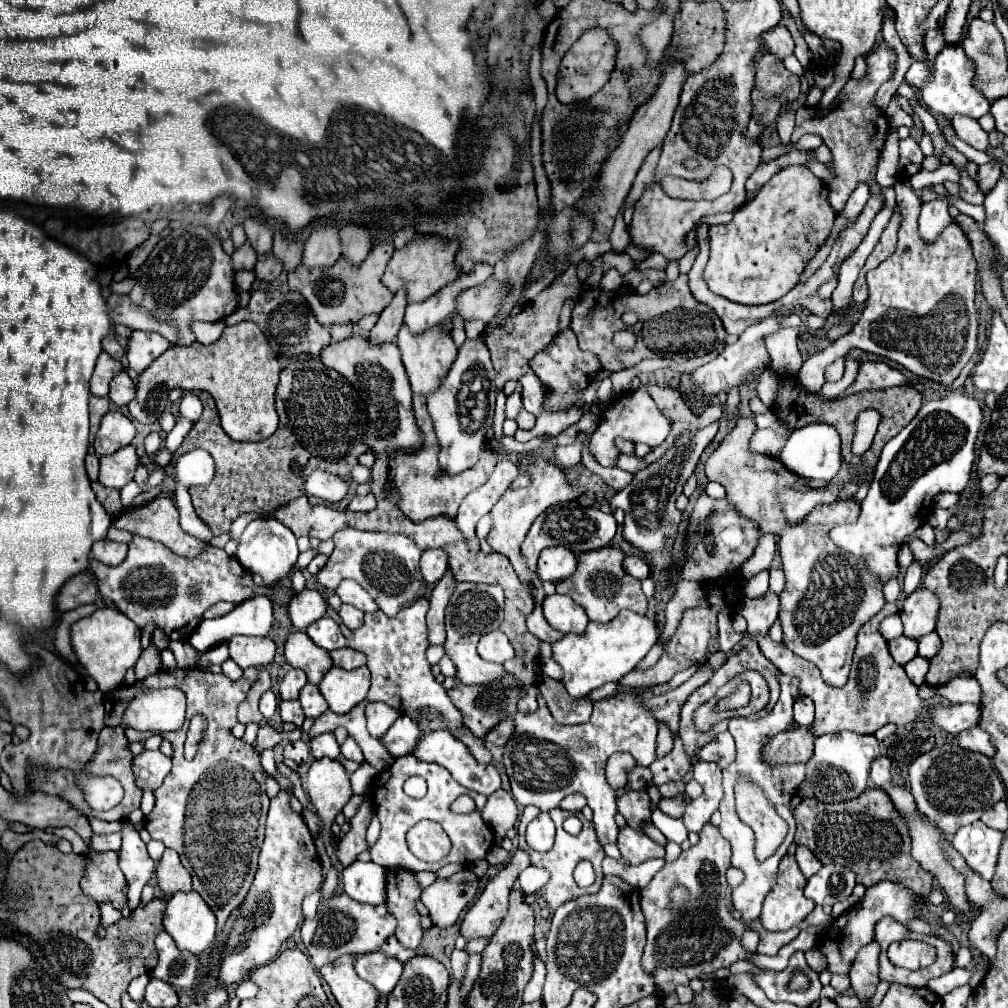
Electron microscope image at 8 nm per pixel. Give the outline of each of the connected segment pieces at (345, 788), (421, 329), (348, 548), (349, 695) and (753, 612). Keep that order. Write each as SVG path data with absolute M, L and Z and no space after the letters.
M337 759L313 761L307 775L307 795L315 813L321 817L325 827L329 827L353 795L343 765Z
M477 265L477 269L473 269L473 273L469 273L465 277L459 277L449 287L443 287L439 291L439 295L433 295L433 299L429 299L425 303L407 305L403 323L409 327L409 331L413 335L425 333L427 329L439 325L441 319L447 319L453 313L453 299L461 291L483 283L485 279L491 277L491 273L493 273L493 267L489 267L489 265Z
M345 529L339 531L335 537L335 549L323 567L317 573L317 581L327 589L335 589L343 579L357 581L379 605L379 609L393 617L399 609L411 605L423 593L423 575L419 571L419 557L421 551L407 535L393 535L393 533L365 533Z
M331 667L331 671L319 683L319 691L335 713L349 713L357 703L367 697L371 673L367 667L345 671Z
M741 607L739 613L747 619L749 627L747 633L751 635L767 635L771 625L777 621L777 611L775 607Z

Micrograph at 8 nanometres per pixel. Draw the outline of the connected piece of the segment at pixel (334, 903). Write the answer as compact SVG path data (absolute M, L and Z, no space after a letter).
M345 893L335 895L335 899L325 901L313 919L307 919L301 927L301 937L307 947L307 953L313 965L319 969L327 963L333 963L341 955L361 955L377 951L387 937L395 933L397 919L389 913L385 905L367 905L351 899Z

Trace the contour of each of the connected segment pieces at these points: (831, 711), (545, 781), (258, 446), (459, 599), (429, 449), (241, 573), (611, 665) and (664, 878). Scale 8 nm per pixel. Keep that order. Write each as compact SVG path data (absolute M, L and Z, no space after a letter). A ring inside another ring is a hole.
M885 603L885 607L875 615L875 619L867 621L859 629L849 683L839 689L829 687L821 679L819 669L813 663L793 655L783 643L773 643L769 639L769 635L761 637L761 639L753 637L759 643L763 655L769 661L773 661L781 669L781 673L799 679L799 695L813 699L815 721L811 725L811 733L815 737L819 737L821 733L839 733L839 731L855 731L855 733L863 733L863 735L873 735L877 729L881 729L887 723L907 725L907 723L921 721L927 715L927 711L933 707L931 701L925 701L919 697L919 687L913 685L909 681L909 677L905 675L903 667L893 661L893 657L889 655L889 649L887 649L887 641L879 633L879 623L887 615L893 615L897 611L899 609L895 603Z
M615 695L597 701L591 719L583 725L559 725L547 707L531 715L517 713L513 739L509 739L503 749L503 765L511 781L511 795L523 807L535 805L541 811L551 811L567 795L581 793L593 809L593 825L599 843L617 843L617 809L613 789L605 781L605 763L615 751L635 755L637 765L643 767L649 767L657 759L657 721L641 707L641 697L637 695Z
M319 359L289 363L281 371L275 393L279 427L271 437L259 443L237 443L229 439L221 429L213 397L203 391L199 399L203 403L203 415L193 423L177 455L201 447L209 451L215 461L213 481L189 489L195 513L207 523L213 535L229 533L231 523L243 513L259 513L261 517L273 515L279 507L285 507L301 495L301 485L311 471L327 471L349 481L349 493L339 503L317 499L317 505L327 505L337 511L347 509L357 487L351 481L351 469L357 465L357 457L369 449L361 443L367 423L363 403L341 375L329 371Z
M457 583L455 593L445 609L445 627L447 627L447 643L445 653L457 667L457 677L463 685L481 685L499 679L505 671L503 665L483 661L477 655L477 641L483 633L499 627L503 619L503 589L499 585L485 583Z
M413 395L413 407L415 407L417 423L423 429L425 441L423 441L423 447L419 453L415 453L415 455L399 453L393 459L389 483L403 497L399 503L399 509L413 522L419 523L426 519L433 519L433 517L455 519L463 497L467 493L479 489L489 479L489 475L497 463L497 455L489 447L485 447L485 451L481 451L477 465L473 465L469 471L463 471L461 475L453 475L453 477L451 475L437 475L437 439L433 439L433 425L431 425L429 413L427 413L427 401L421 399L421 395Z
M133 535L129 541L127 559L117 567L105 567L103 563L91 561L91 571L97 577L97 587L103 599L111 599L115 607L129 615L139 627L145 627L149 621L155 621L159 629L169 633L173 639L187 639L203 613L217 601L241 603L253 595L265 593L271 599L287 601L293 593L289 589L263 589L251 581L251 573L245 571L235 557L229 557L223 549L207 545L197 557L185 559L169 551L163 543L153 539ZM197 587L199 597L189 597L189 589Z
M621 611L613 621L589 623L585 633L563 635L563 639L555 641L551 647L553 659L563 669L565 689L573 699L579 699L587 697L593 689L605 683L619 683L649 653L649 649L657 643L657 637L657 619L647 619L645 615L637 615L633 611Z
M705 823L699 837L701 839L695 847L681 851L673 863L665 863L651 883L641 889L641 909L647 923L647 945L641 967L655 981L653 997L657 997L657 1001L669 997L679 985L689 985L691 979L713 975L719 969L727 969L731 963L749 957L739 943L745 925L741 919L731 917L725 907L725 871L731 861L731 845L729 841L721 839L721 831L713 823ZM673 883L685 885L691 893L689 911L685 911L685 915L673 915L673 911L669 911L667 893Z

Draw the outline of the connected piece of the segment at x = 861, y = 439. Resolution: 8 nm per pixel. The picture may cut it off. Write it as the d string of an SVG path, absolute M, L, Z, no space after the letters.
M865 409L859 413L855 423L855 437L853 437L853 455L863 455L871 447L879 423L881 423L879 411Z

